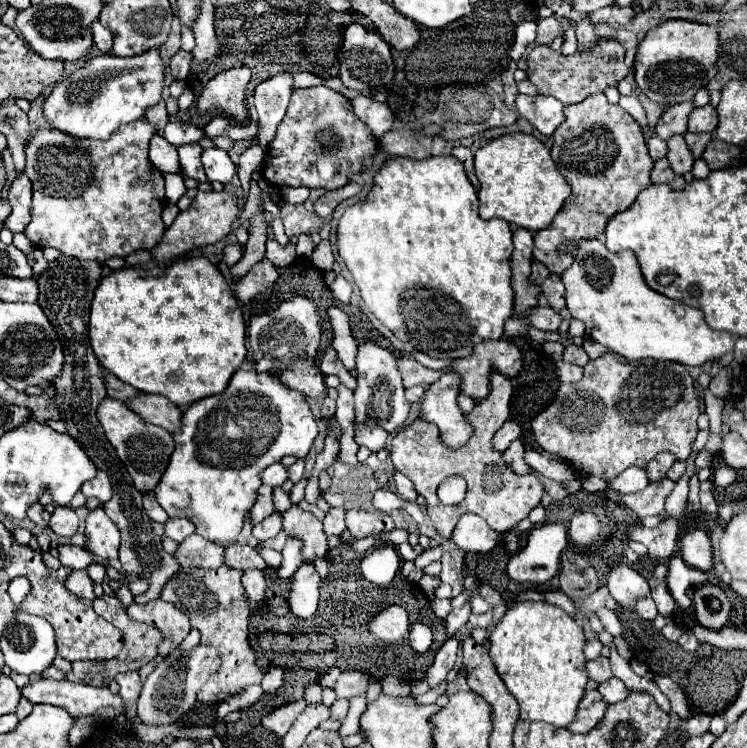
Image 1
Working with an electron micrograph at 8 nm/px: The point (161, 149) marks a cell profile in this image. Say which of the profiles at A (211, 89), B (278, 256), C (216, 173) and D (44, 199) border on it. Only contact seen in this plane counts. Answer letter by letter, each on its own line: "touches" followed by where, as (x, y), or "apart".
A: apart
B: apart
C: apart
D: touches (150, 158)

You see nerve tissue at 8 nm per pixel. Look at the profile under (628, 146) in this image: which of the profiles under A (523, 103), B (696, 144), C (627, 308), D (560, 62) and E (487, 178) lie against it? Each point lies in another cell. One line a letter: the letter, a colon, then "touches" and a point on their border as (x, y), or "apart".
A: touches (562, 122)
B: apart
C: touches (576, 250)
D: touches (584, 98)
E: touches (565, 199)

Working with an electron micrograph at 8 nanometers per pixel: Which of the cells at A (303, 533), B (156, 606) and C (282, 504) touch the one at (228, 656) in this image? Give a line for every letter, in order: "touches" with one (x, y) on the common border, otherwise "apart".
A: apart
B: touches (178, 609)
C: apart

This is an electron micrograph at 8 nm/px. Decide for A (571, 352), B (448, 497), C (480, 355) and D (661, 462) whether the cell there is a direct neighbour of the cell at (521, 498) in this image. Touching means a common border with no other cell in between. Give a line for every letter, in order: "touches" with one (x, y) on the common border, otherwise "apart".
A: apart
B: touches (442, 482)
C: touches (489, 383)
D: apart

